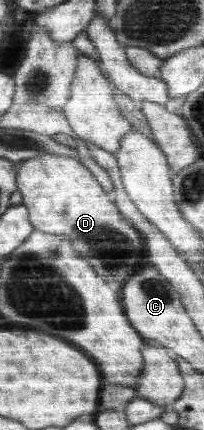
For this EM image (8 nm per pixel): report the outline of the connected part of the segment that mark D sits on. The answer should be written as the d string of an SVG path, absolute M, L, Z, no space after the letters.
M42 153L35 159L29 159L20 164L19 175L19 199L30 209L31 222L39 231L45 231L49 235L61 235L73 241L75 247L94 265L94 268L109 283L115 283L118 290L123 290L130 277L137 275L138 271L147 266L150 251L147 248L145 236L133 226L133 223L125 217L119 209L115 196L107 193L103 185L97 181L93 170L83 165L76 158L61 157L52 153Z

